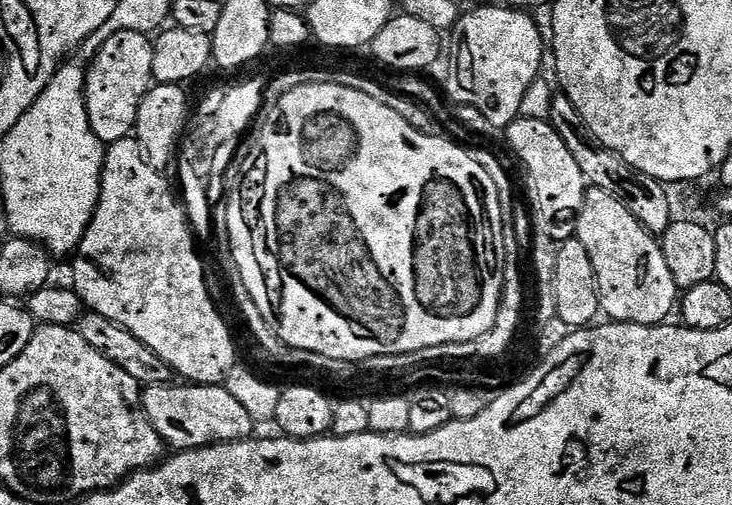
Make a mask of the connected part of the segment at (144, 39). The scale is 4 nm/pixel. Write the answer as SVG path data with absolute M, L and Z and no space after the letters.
M134 32L114 34L97 52L88 67L85 78L85 106L89 114L89 124L97 138L107 146L133 135L138 106L142 98L153 87L152 67L153 41L147 35Z

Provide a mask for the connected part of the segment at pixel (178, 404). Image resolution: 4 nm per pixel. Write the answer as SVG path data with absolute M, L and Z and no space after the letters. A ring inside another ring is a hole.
M155 384L142 392L144 413L169 449L189 452L215 444L233 444L253 435L254 423L249 411L224 384L178 384Z

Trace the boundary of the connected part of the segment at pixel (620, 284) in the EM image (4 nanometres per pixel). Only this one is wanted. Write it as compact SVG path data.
M589 187L584 194L584 205L578 218L575 239L586 246L586 254L590 254L590 262L594 265L600 311L609 321L618 324L657 324L665 323L668 315L673 315L678 304L678 289L674 277L670 274L670 266L666 266L666 258L660 249L660 241L651 236L647 230L606 190Z

